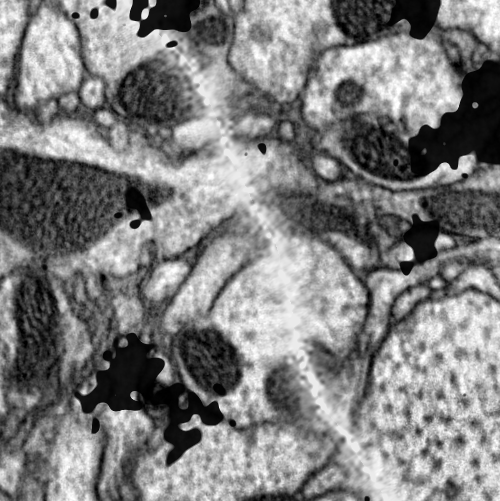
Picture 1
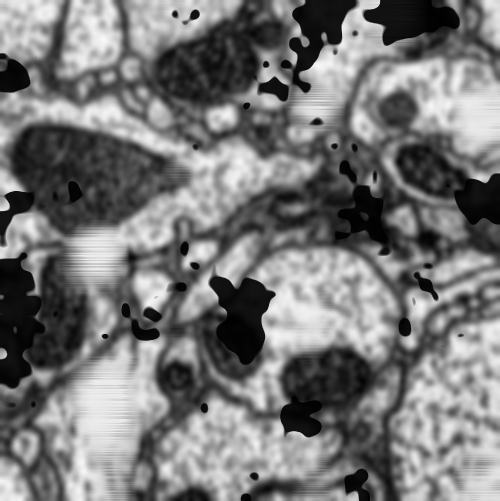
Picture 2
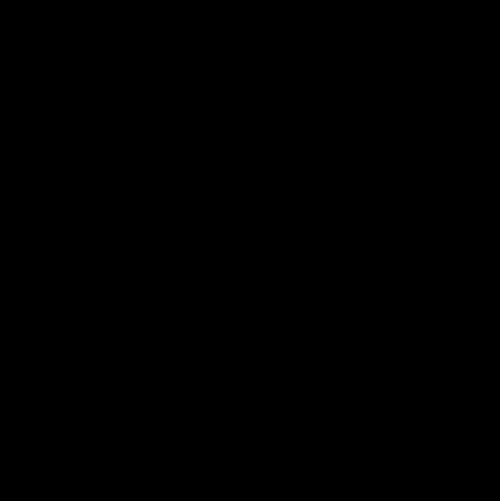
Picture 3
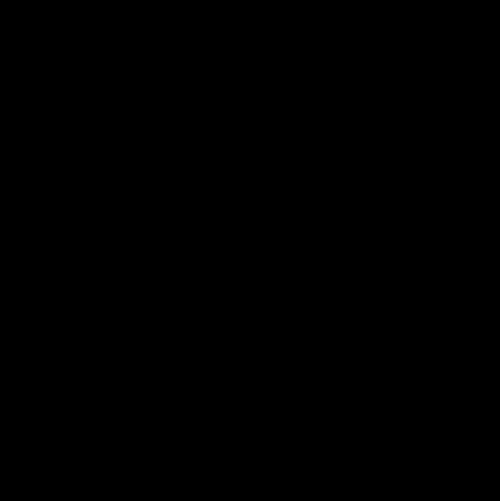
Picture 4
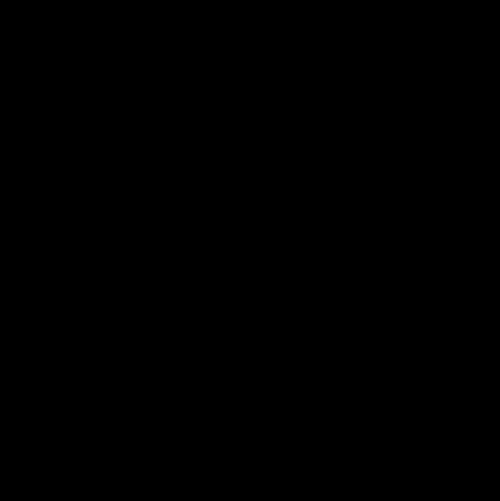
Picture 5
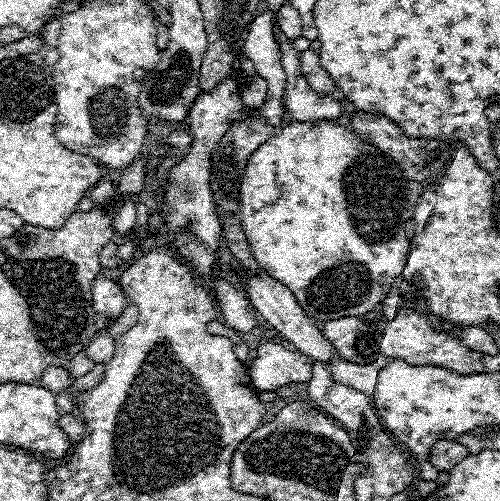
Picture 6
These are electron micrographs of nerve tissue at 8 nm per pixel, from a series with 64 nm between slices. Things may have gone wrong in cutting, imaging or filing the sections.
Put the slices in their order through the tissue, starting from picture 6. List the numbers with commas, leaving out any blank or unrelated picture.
6, 2, 1

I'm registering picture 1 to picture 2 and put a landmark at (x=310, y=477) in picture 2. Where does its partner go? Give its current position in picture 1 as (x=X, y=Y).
(x=298, y=490)

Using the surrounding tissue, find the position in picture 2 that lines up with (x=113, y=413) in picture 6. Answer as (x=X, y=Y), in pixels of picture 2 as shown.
(x=99, y=129)

